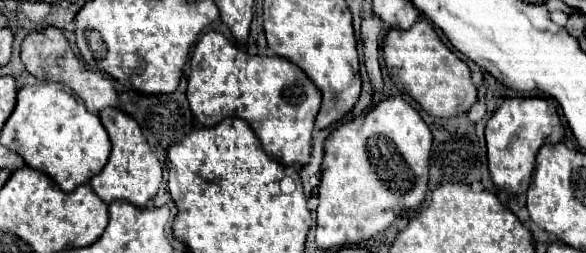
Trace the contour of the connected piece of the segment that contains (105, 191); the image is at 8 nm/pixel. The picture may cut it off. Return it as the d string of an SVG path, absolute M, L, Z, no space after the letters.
M104 109L100 113L102 125L106 127L110 141L112 141L112 153L106 163L106 167L90 179L90 187L94 193L108 205L114 201L128 201L134 207L146 207L148 201L158 193L162 183L162 165L154 151L150 151L148 143L144 141L144 135L138 127L138 123L128 117L120 109Z

